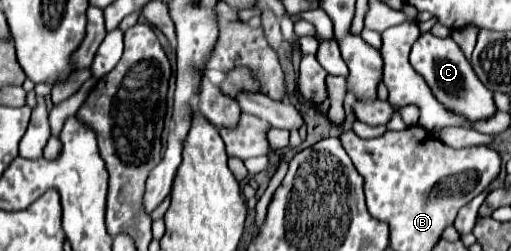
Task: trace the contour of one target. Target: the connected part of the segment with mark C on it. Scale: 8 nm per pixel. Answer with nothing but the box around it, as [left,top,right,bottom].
[411,32,495,120]

